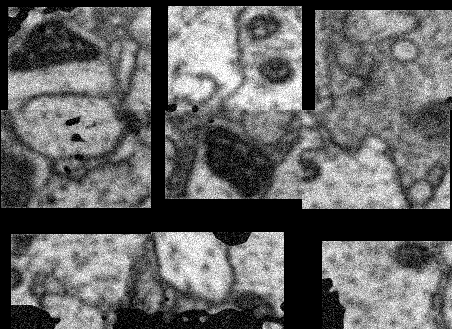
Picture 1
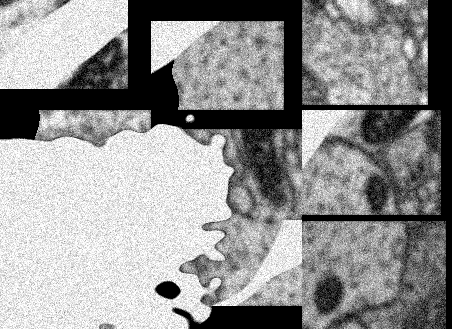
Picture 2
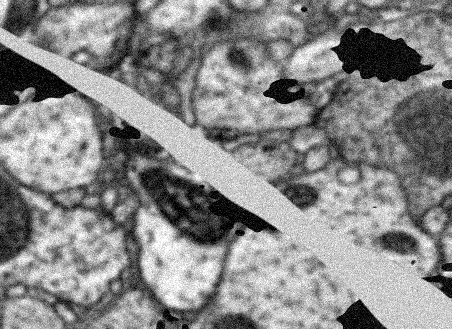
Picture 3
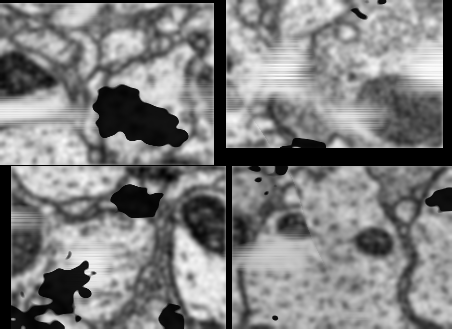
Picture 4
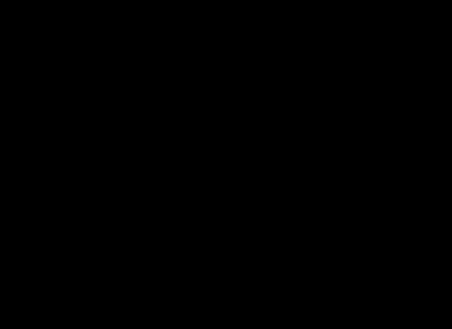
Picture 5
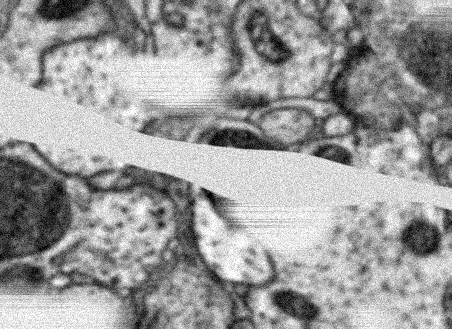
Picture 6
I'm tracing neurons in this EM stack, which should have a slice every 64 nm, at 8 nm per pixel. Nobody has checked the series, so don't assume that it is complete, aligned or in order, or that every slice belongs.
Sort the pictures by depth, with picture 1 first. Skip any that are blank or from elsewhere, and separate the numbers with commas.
1, 4, 6, 3, 2

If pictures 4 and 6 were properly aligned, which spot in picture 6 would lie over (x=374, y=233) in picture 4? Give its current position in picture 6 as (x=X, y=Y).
(x=423, y=227)

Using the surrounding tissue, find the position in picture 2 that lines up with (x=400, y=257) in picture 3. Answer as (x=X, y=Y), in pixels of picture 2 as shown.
(x=309, y=292)

